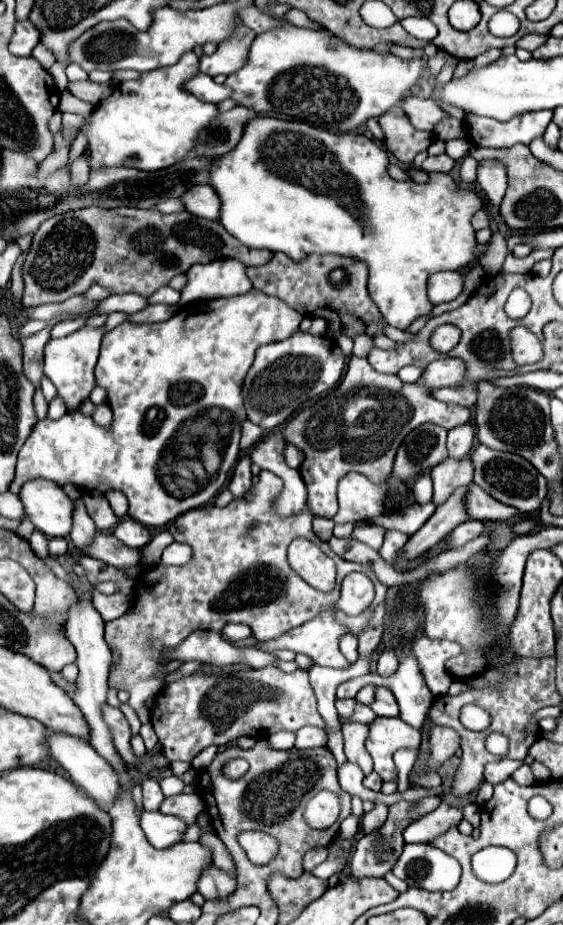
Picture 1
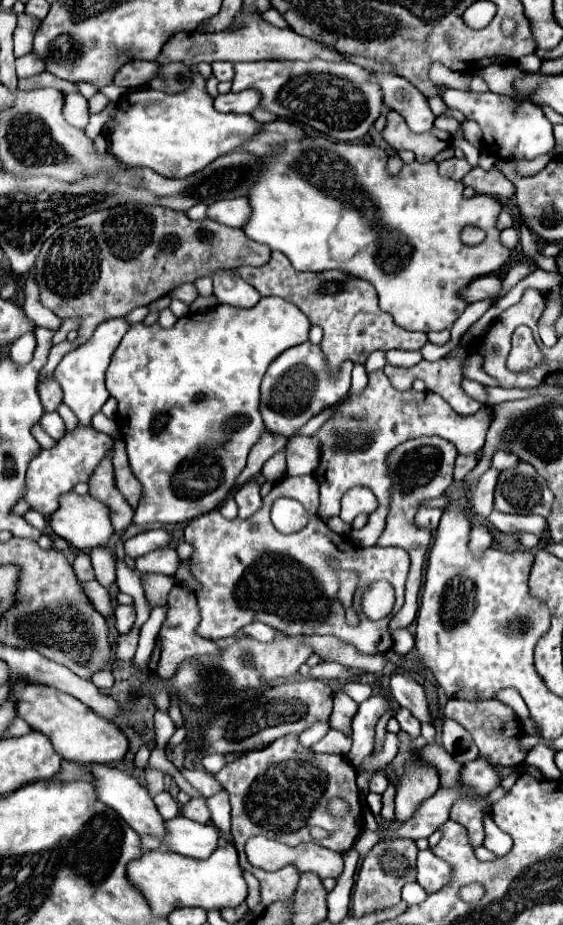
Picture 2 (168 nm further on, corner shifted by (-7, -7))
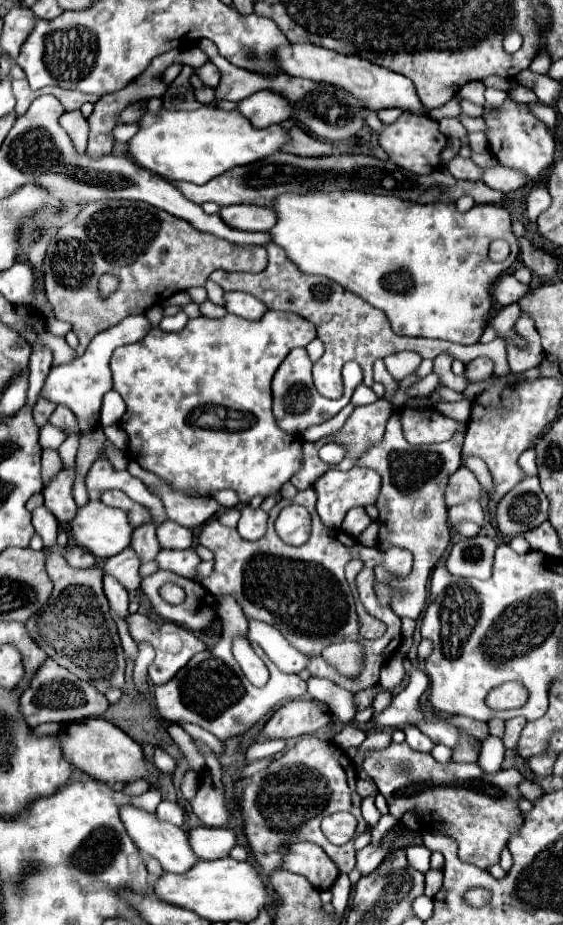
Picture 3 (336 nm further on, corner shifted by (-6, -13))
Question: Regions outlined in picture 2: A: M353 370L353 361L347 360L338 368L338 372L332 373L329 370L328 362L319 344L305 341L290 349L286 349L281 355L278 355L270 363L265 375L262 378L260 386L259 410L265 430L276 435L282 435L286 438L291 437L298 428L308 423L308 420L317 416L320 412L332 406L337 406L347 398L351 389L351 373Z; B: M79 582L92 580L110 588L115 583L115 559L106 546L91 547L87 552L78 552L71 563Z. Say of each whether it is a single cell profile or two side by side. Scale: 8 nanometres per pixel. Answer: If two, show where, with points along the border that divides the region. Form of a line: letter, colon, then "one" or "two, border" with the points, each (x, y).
A: one
B: two, border (87, 552), (86, 554), (90, 560), (95, 579)

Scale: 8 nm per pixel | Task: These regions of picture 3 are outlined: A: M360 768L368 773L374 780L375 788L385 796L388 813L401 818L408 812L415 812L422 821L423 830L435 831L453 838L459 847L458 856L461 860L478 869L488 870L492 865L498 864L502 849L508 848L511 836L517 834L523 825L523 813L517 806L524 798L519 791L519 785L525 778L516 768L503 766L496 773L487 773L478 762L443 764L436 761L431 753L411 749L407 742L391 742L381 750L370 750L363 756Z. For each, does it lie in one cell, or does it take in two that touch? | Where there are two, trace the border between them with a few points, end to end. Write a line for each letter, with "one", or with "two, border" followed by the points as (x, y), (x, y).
A: one

